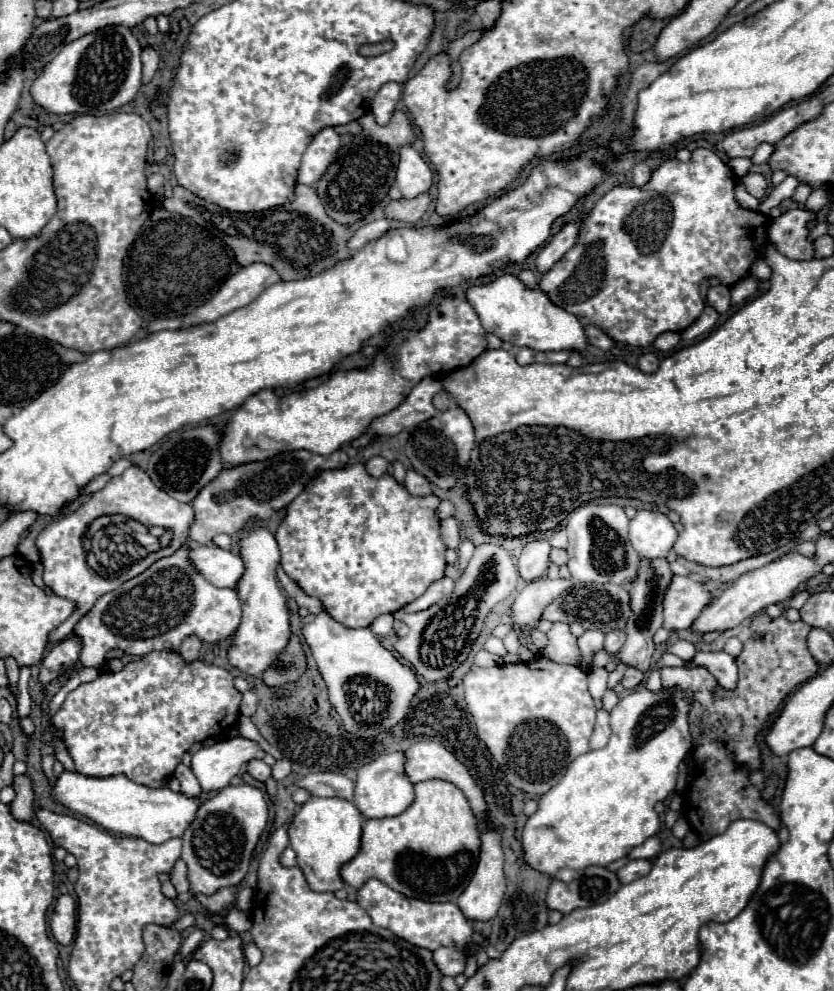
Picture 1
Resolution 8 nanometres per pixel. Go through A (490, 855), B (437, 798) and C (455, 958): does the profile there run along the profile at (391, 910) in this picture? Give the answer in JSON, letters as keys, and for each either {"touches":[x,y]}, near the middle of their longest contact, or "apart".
{"A":{"touches":[462,912]},"B":{"touches":[401,892]},"C":{"touches":[450,946]}}

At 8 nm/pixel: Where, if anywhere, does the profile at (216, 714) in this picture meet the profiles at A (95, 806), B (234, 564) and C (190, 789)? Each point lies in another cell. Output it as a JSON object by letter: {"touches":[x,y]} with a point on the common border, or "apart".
{"A":{"touches":[119,774]},"B":"apart","C":{"touches":[175,767]}}

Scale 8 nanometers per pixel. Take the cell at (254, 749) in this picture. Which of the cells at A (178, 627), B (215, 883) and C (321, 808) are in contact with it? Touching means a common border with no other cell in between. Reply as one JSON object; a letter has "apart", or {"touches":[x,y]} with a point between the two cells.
{"A":"apart","B":{"touches":[218,790]},"C":"apart"}

